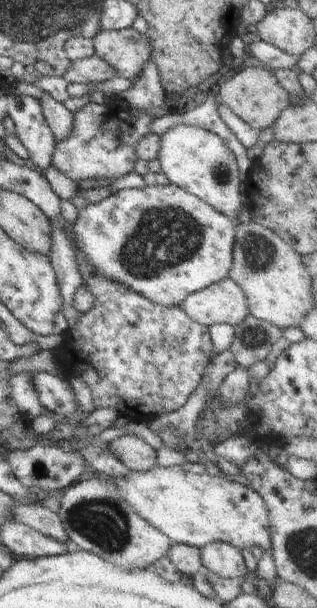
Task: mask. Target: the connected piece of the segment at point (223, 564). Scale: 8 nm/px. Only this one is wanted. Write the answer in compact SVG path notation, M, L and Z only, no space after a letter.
M212 542L199 548L203 569L223 578L250 578L241 550L226 542Z

